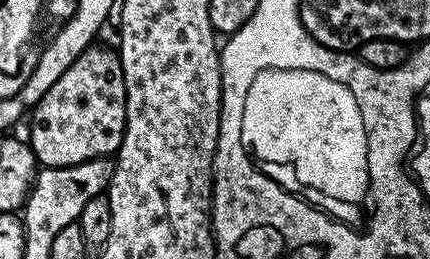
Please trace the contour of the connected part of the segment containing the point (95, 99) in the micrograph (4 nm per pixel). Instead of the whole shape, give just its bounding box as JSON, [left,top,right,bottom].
[27,45,127,167]

